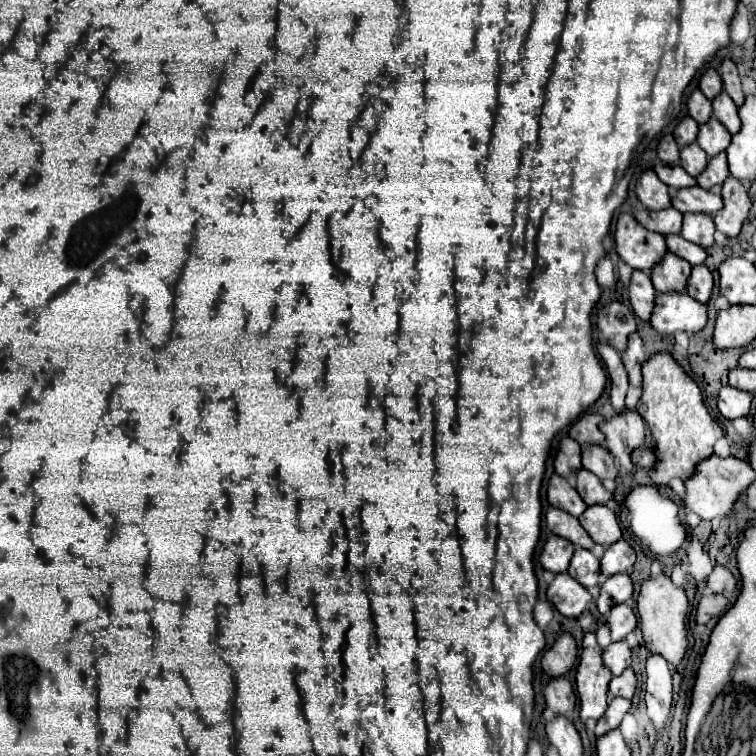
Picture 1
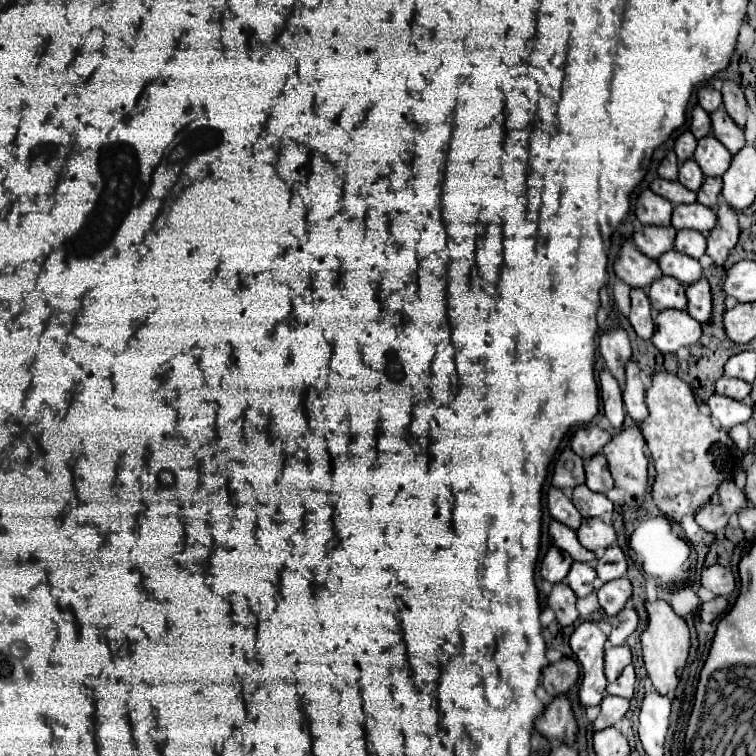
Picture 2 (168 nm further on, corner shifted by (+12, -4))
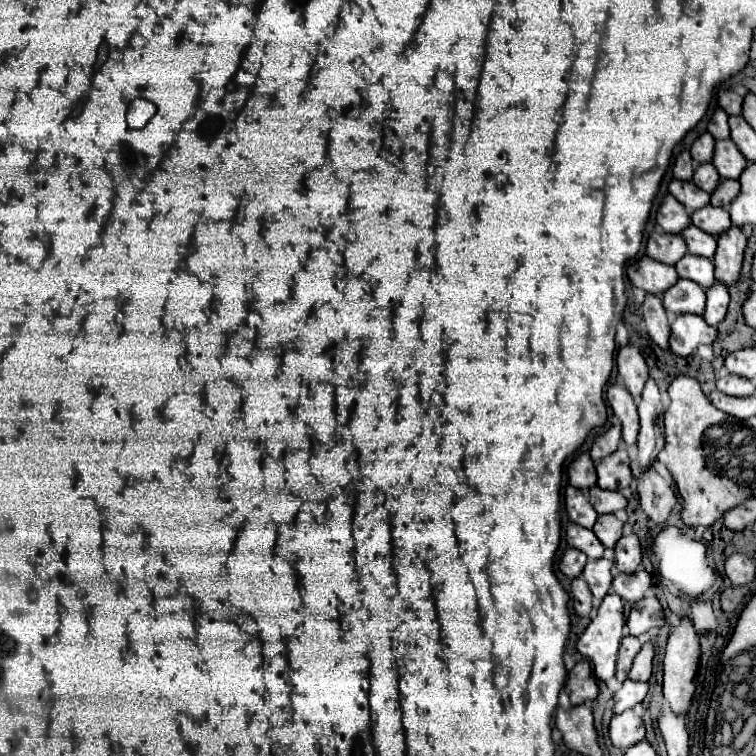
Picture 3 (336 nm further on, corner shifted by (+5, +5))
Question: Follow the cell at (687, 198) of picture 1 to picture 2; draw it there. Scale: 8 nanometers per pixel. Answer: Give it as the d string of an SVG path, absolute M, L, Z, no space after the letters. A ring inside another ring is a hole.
M680 204L680 206L674 206L674 212L672 212L672 226L676 230L682 230L682 228L694 228L694 230L700 230L700 232L708 232L712 230L716 224L716 214L712 208L704 208L704 204Z

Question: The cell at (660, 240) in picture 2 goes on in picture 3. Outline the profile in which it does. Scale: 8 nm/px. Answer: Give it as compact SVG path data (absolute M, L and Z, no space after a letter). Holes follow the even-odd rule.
M655 231L647 241L647 255L665 265L675 265L685 253L687 253L687 247L681 235L667 235L667 233Z

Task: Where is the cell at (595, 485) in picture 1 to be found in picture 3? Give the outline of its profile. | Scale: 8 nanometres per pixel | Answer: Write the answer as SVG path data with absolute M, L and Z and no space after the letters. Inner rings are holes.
M597 485L587 491L587 497L597 513L615 513L615 511L627 507L627 499L621 493L607 491L607 489L601 489Z

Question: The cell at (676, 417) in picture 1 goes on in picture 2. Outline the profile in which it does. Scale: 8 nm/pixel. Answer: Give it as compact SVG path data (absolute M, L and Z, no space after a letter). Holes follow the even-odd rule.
M670 372L652 374L646 390L646 406L648 416L642 420L640 430L656 468L652 498L668 518L678 522L684 514L694 516L698 508L710 500L722 482L720 470L726 474L724 480L734 478L732 462L736 456L726 432L698 412L694 392L678 376Z

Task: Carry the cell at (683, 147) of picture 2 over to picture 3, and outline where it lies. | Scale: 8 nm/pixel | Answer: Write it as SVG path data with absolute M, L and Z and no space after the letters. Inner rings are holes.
M703 133L691 147L691 157L697 163L709 163L713 159L713 151L715 151L715 139L709 133Z

